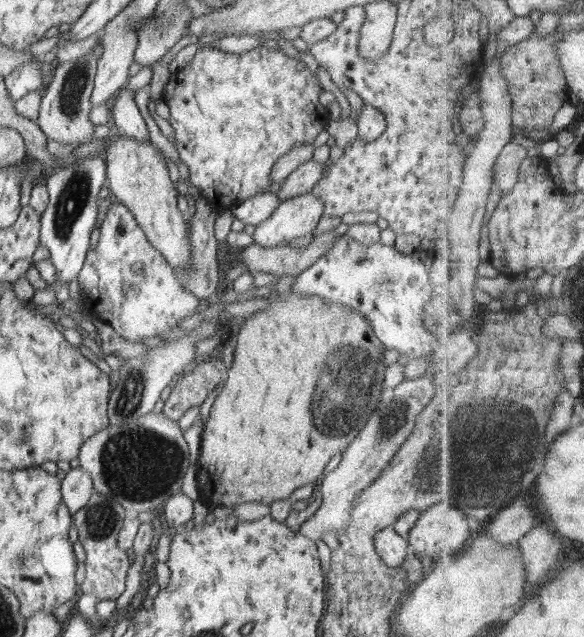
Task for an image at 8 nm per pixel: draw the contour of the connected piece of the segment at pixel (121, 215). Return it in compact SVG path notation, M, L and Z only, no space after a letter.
M113 203L100 223L96 247L88 248L77 275L88 311L114 328L118 336L140 343L148 337L177 328L178 321L191 317L200 303L190 290L185 290L174 270L157 249L152 247L134 214L122 203Z

